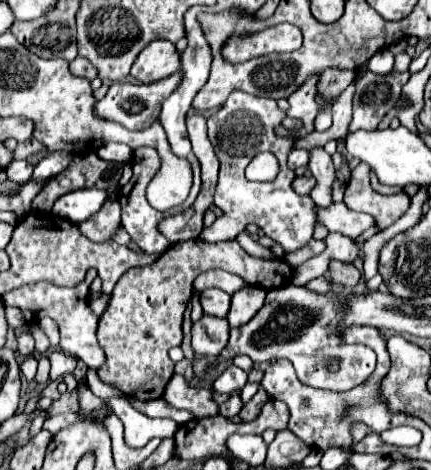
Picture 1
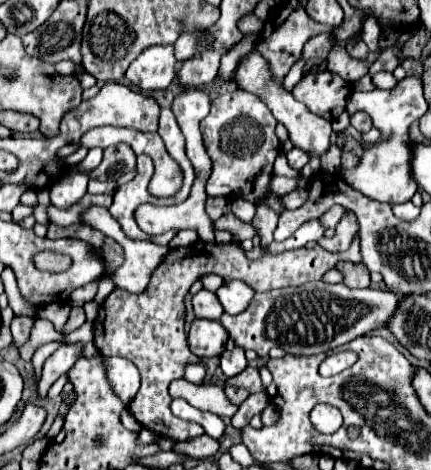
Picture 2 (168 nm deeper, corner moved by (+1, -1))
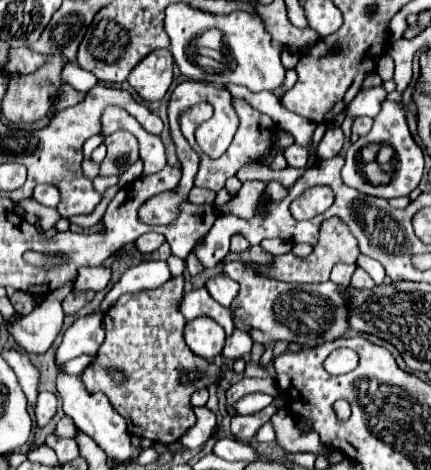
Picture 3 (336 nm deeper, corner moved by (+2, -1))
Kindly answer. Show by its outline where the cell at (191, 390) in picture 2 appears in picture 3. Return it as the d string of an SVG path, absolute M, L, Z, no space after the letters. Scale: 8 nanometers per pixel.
M251 393L251 395L245 395L235 407L237 407L237 413L239 415L247 415L247 413L257 413L265 407L265 403L271 403L273 397L267 395L267 393Z

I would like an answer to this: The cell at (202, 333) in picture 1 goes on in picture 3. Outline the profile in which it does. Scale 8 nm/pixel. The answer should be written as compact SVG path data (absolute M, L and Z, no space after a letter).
M199 317L199 319L189 321L185 325L183 337L185 337L187 347L203 359L213 359L221 355L223 345L225 345L223 327L209 317Z

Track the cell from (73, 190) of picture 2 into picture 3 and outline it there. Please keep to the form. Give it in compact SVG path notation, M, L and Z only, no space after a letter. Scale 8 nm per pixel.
M37 185L33 189L33 199L45 207L57 207L59 189L55 189L55 185Z

